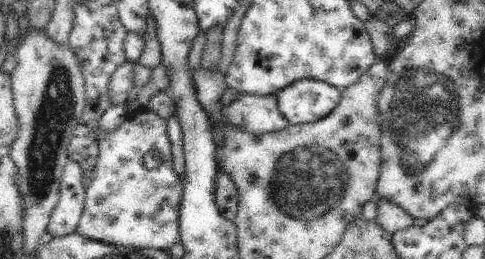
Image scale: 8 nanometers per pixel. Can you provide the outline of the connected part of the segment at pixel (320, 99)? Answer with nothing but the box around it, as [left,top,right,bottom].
[278,79,342,125]

